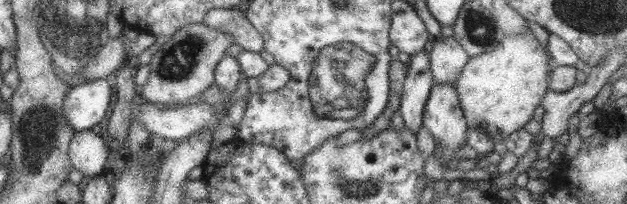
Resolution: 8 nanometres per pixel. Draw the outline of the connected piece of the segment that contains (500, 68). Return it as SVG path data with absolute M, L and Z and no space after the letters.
M528 30L504 35L490 52L469 57L454 82L467 125L480 128L494 143L522 129L547 93L549 65L546 54L547 49Z

